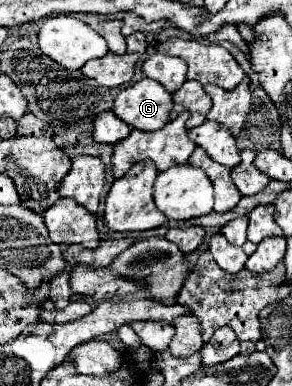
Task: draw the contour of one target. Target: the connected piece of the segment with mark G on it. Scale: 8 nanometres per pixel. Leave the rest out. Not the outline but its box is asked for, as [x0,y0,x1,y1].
[113,77,171,131]

